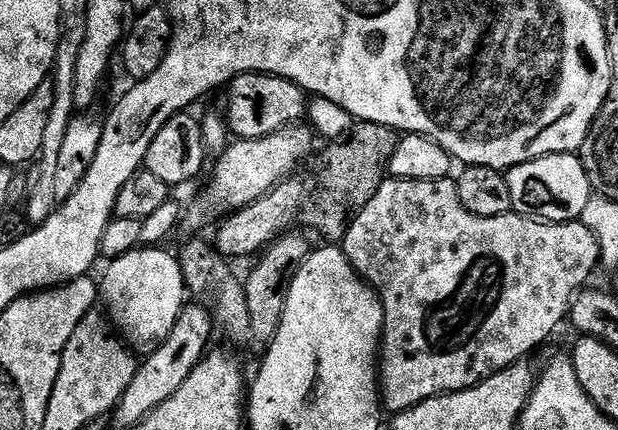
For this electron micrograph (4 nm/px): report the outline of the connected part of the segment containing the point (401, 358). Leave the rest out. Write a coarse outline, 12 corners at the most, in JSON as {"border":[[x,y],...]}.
{"border":[[389,177],[342,243],[385,411],[525,361],[600,266],[582,220]]}

